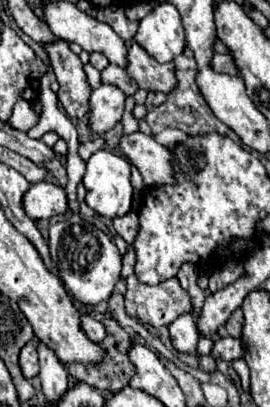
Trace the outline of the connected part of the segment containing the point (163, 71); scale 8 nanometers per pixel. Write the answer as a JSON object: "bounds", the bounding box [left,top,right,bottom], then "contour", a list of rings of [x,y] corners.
{"bounds":[125,40,175,92],"contour":[[[127,40],[127,66],[125,72],[139,84],[143,90],[161,90],[169,92],[175,88],[175,66],[173,62],[161,64],[149,56],[135,40]]]}

